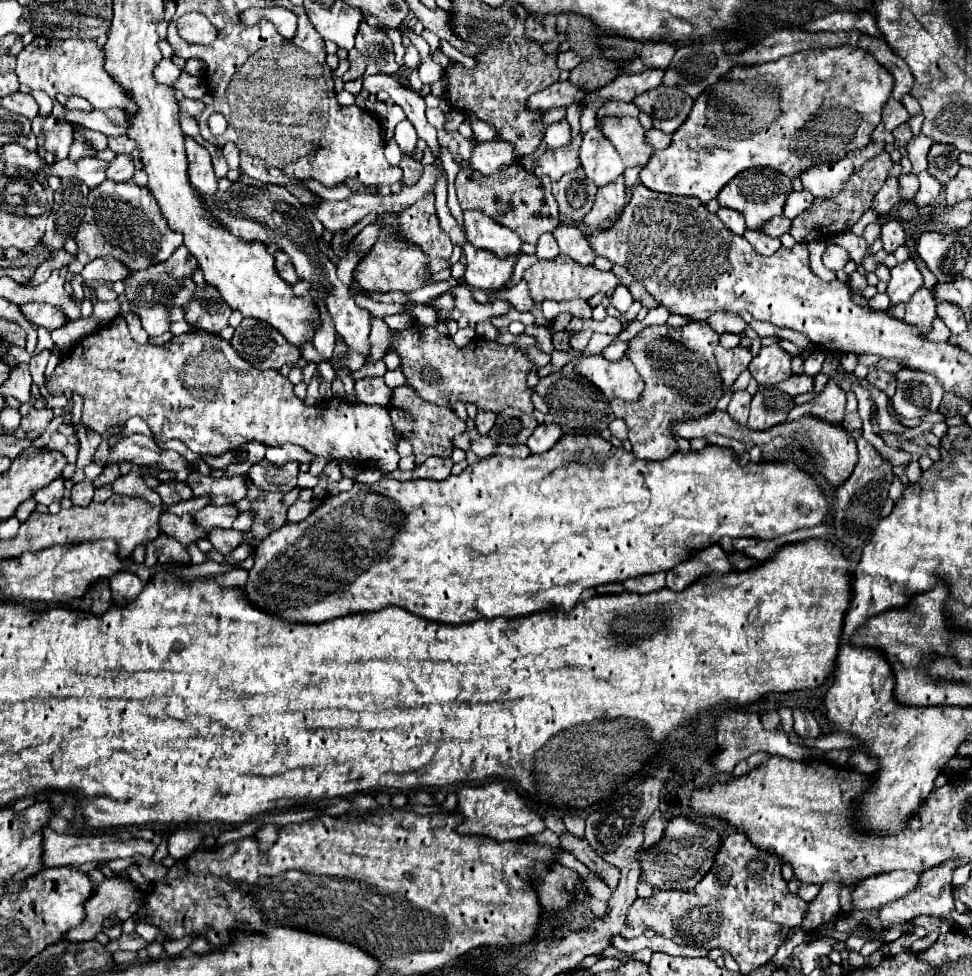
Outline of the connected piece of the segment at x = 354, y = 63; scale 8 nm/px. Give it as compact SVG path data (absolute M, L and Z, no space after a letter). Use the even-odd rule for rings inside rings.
M353 48L351 52L349 52L349 64L351 64L351 68L341 76L341 80L343 82L349 82L349 80L357 80L357 78L361 78L363 76L363 72L365 72L365 62L363 62L363 56Z

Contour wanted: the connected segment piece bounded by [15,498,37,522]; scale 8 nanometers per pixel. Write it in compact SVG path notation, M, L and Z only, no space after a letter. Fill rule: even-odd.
M29 498L29 500L25 500L19 508L17 508L17 512L15 512L15 518L19 520L19 522L25 522L29 516L31 516L31 512L35 512L35 506L37 506L37 502L33 500L33 498Z

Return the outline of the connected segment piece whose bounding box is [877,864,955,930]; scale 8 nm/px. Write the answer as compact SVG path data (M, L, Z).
M941 864L941 868L931 868L931 870L925 870L919 878L919 884L913 892L901 896L899 900L895 902L889 902L885 906L881 906L877 910L877 916L881 920L881 930L889 930L893 928L895 924L901 924L901 922L909 922L917 916L923 916L923 914L935 914L935 916L949 916L951 912L955 912L953 908L953 894L951 894L951 872L955 868L949 868L949 864Z

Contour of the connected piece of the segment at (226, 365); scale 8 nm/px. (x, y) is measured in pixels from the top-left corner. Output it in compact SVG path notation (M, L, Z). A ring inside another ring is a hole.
M113 320L109 326L95 330L93 334L79 340L69 354L57 364L53 378L45 382L47 390L53 394L61 394L63 390L71 390L83 398L83 416L81 422L95 430L97 434L105 432L111 426L125 424L131 416L141 416L151 428L157 440L181 440L195 454L221 456L225 452L239 450L241 446L253 442L261 442L265 446L281 446L285 442L297 444L311 452L313 456L329 457L332 460L353 460L353 462L375 462L381 472L393 472L399 464L397 442L401 436L395 432L389 410L381 406L367 404L349 404L343 398L331 398L323 402L323 408L307 406L293 394L293 384L279 370L257 370L249 362L233 352L233 346L211 332L187 332L175 336L163 346L137 344L131 340L125 320ZM189 364L201 364L205 372L217 372L217 392L209 396L209 400L197 400L189 388L181 388L181 372L189 376Z

